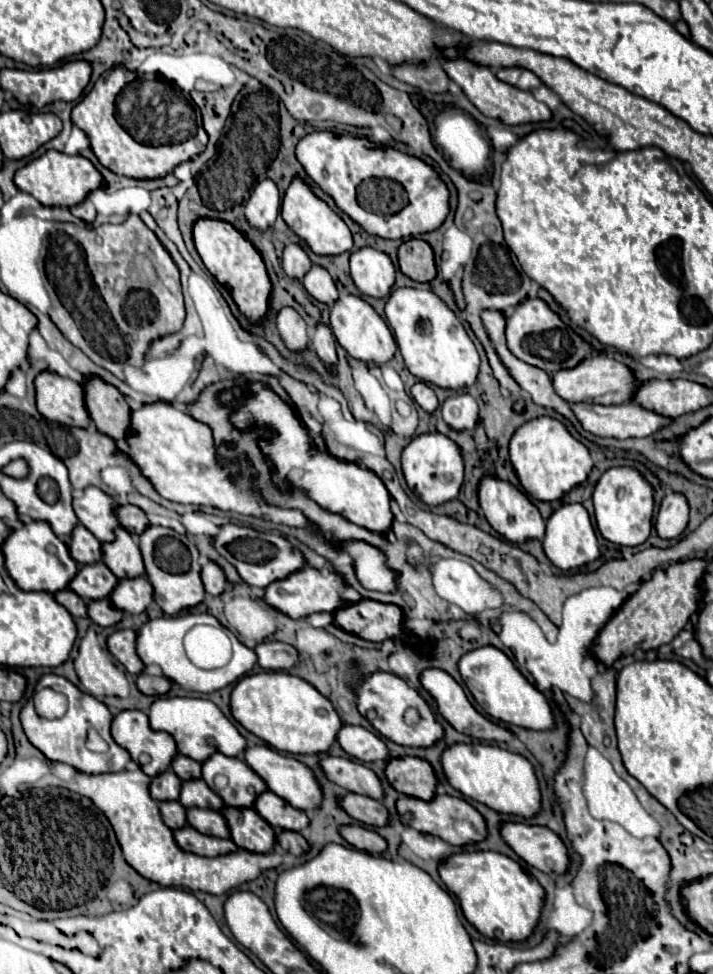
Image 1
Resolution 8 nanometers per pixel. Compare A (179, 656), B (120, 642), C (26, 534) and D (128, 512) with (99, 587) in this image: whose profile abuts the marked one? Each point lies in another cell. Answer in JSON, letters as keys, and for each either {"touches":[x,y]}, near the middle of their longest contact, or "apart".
{"A":"apart","B":"apart","C":{"touches":[73,577]},"D":"apart"}

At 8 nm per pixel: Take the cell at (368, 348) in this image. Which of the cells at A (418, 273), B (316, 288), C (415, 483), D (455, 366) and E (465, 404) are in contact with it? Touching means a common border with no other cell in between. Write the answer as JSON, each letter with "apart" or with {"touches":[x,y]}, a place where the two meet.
{"A":"apart","B":{"touches":[334,300]},"C":"apart","D":{"touches":[393,335]},"E":"apart"}

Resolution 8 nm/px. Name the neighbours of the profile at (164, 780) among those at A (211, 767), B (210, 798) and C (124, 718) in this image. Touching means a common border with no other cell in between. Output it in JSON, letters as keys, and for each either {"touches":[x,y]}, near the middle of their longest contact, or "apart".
{"A":"apart","B":{"touches":[180,790]},"C":{"touches":[161,773]}}

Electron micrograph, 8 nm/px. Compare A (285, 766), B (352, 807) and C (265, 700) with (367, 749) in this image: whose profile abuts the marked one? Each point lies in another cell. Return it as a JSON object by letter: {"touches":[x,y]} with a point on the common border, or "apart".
{"A":"apart","B":"apart","C":{"touches":[338,733]}}

